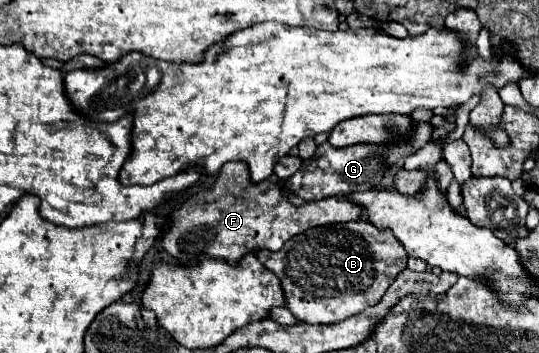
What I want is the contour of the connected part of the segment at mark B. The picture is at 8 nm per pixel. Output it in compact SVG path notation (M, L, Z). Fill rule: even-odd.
M362 219L308 229L286 241L280 251L258 251L256 257L282 281L286 307L312 325L332 325L376 305L408 259L388 231L378 231Z

